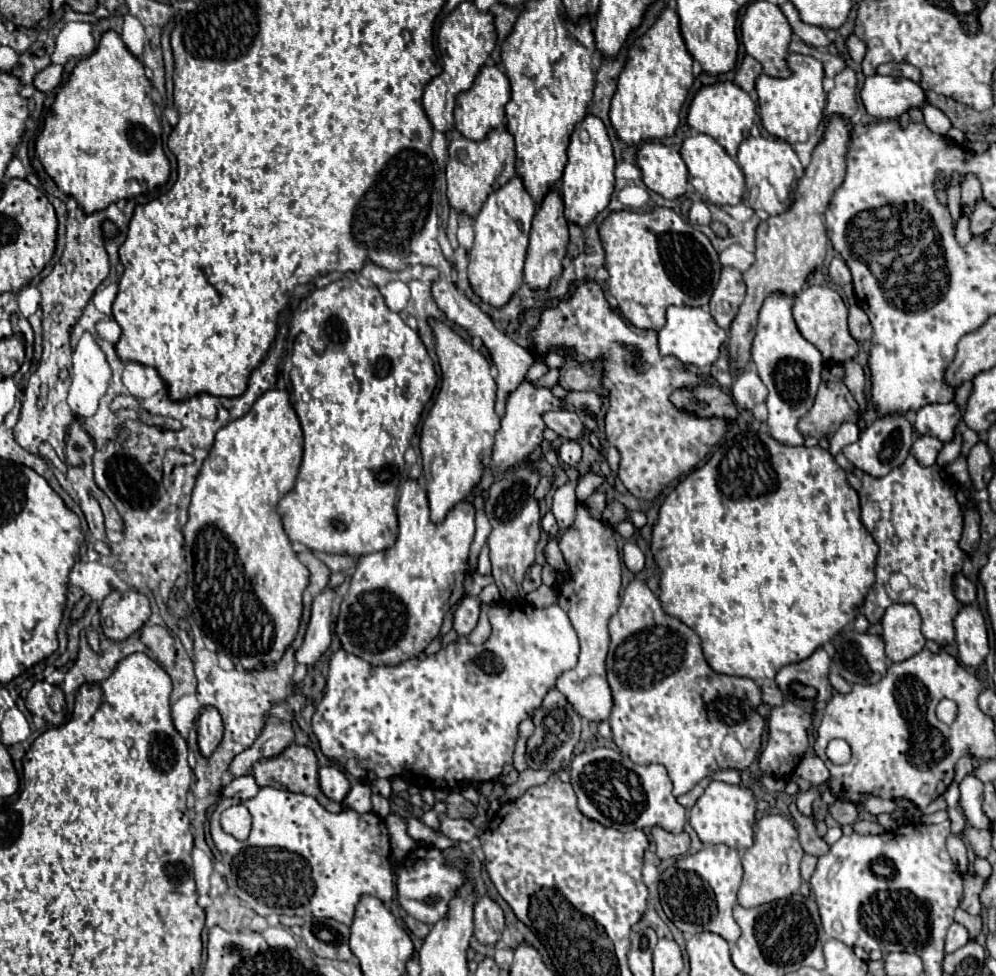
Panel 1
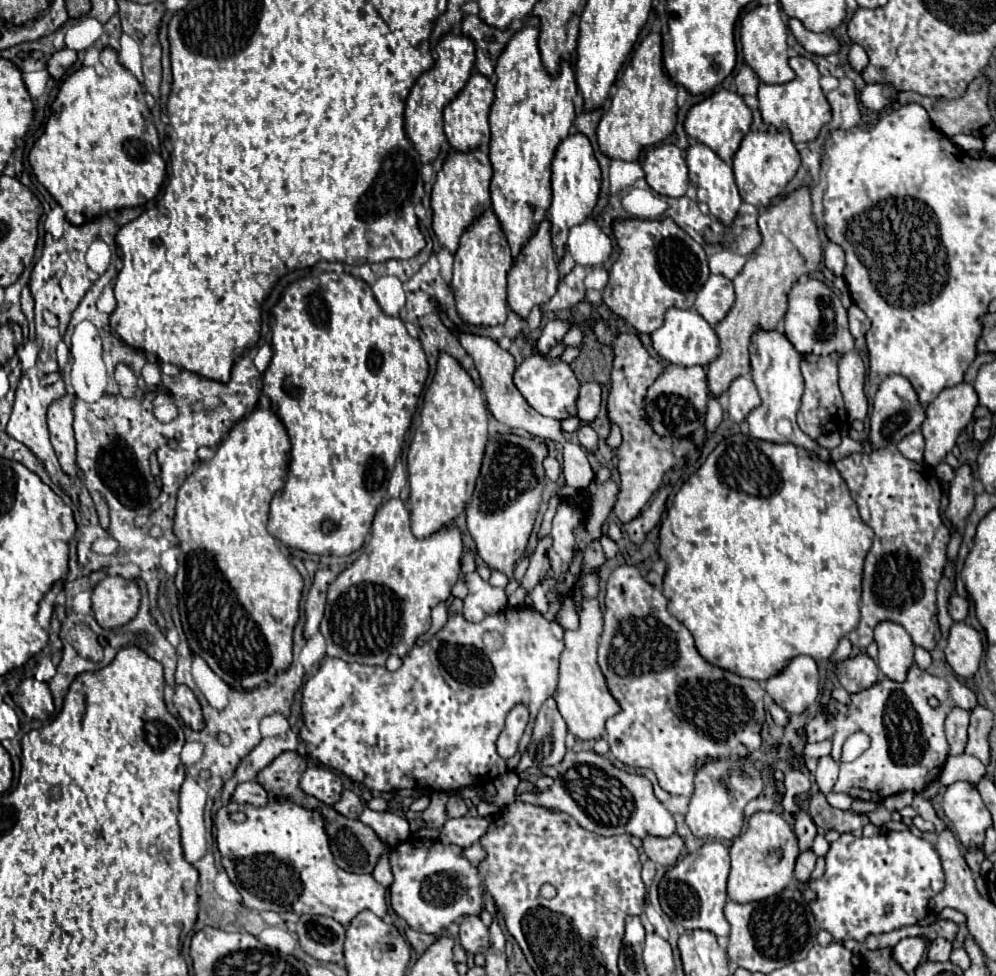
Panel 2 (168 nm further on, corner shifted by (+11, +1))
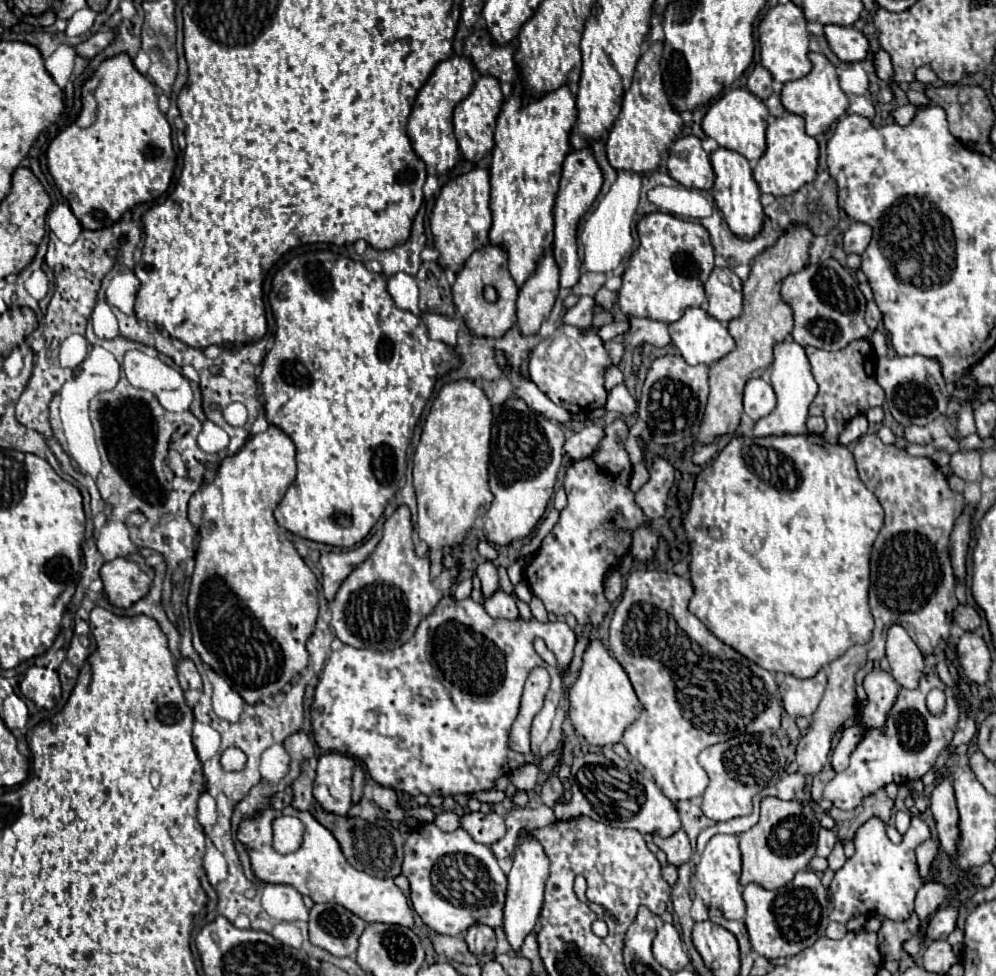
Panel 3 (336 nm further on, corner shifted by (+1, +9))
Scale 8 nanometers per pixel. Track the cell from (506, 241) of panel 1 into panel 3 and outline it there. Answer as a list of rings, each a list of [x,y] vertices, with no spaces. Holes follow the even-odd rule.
[[[484,246],[482,250],[476,250],[468,262],[462,266],[462,270],[456,274],[456,282],[452,286],[452,300],[454,306],[458,310],[458,314],[462,316],[464,324],[468,326],[468,330],[476,336],[484,336],[484,338],[502,338],[516,322],[516,296],[518,296],[518,288],[508,272],[508,260],[506,260],[506,252],[500,246]],[[492,286],[498,294],[496,302],[486,302],[484,300],[484,288]]]

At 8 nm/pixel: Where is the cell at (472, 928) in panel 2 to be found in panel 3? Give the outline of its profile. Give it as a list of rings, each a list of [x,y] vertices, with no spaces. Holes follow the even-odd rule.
[[[484,924],[472,926],[466,932],[464,940],[468,944],[468,950],[478,958],[484,956],[484,954],[492,954],[496,950],[496,934],[490,926],[484,926]]]

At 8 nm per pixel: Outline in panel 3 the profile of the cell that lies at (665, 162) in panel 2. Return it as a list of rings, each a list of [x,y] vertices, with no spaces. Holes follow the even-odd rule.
[[[696,136],[676,140],[668,152],[668,174],[686,188],[710,190],[714,186],[714,170],[710,154]]]

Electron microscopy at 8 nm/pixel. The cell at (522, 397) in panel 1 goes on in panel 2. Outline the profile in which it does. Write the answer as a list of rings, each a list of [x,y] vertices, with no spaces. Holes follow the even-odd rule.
[[[542,354],[524,358],[524,362],[514,372],[514,386],[518,388],[518,392],[526,398],[526,402],[534,410],[548,410],[548,412],[552,412],[552,418],[556,418],[556,420],[564,420],[564,418],[570,418],[576,414],[574,400],[578,396],[580,384],[576,380],[574,372],[570,370],[570,366],[562,364],[558,358],[546,360]]]

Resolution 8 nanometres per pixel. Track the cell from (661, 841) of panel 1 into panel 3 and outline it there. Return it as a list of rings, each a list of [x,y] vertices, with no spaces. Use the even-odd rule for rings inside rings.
[[[678,830],[676,834],[672,834],[670,838],[660,838],[660,836],[654,836],[654,844],[666,852],[668,856],[668,862],[674,864],[674,866],[682,866],[690,860],[690,840],[686,836],[684,830]]]

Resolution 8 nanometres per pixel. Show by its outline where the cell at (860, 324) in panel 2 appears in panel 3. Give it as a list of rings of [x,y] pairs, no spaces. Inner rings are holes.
[[[868,302],[868,306],[866,306],[866,324],[870,326],[870,330],[876,330],[880,320],[882,320],[882,314],[880,314],[876,302]]]

